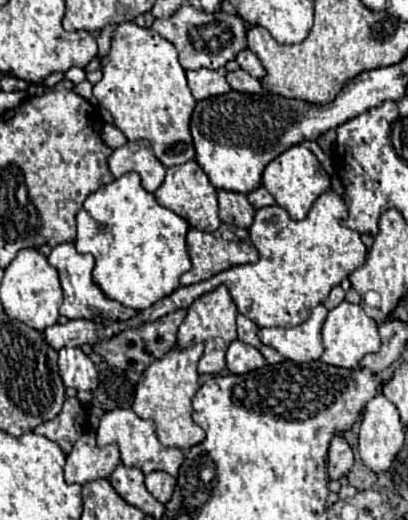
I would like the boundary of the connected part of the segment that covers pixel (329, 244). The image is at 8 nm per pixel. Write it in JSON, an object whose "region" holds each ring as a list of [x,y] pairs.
{"region":[[[333,191],[323,193],[307,213],[303,221],[295,221],[287,215],[287,211],[279,205],[263,207],[255,211],[253,225],[249,227],[249,235],[253,245],[259,251],[257,263],[231,267],[209,281],[179,287],[147,311],[141,311],[135,319],[129,321],[113,321],[111,325],[95,325],[91,321],[69,321],[67,325],[51,325],[43,329],[43,337],[49,347],[59,351],[61,347],[81,347],[85,343],[93,345],[99,339],[109,339],[125,327],[137,327],[139,323],[155,321],[163,315],[169,315],[177,309],[189,309],[195,299],[213,291],[217,285],[225,285],[231,291],[231,297],[237,303],[237,311],[251,319],[257,327],[295,327],[301,325],[307,315],[327,299],[329,291],[337,287],[351,271],[365,263],[367,249],[357,231],[351,231],[345,225],[347,205],[341,195]]]}

